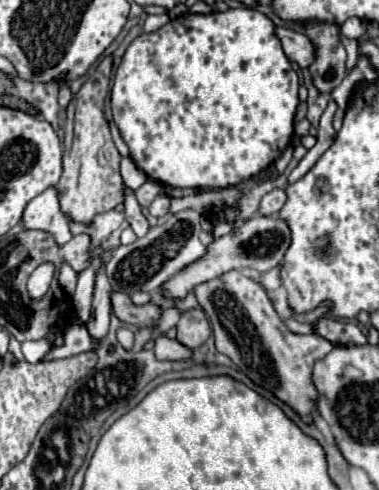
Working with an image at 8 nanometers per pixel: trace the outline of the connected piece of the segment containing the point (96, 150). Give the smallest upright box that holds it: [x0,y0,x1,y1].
[58,55,124,223]

